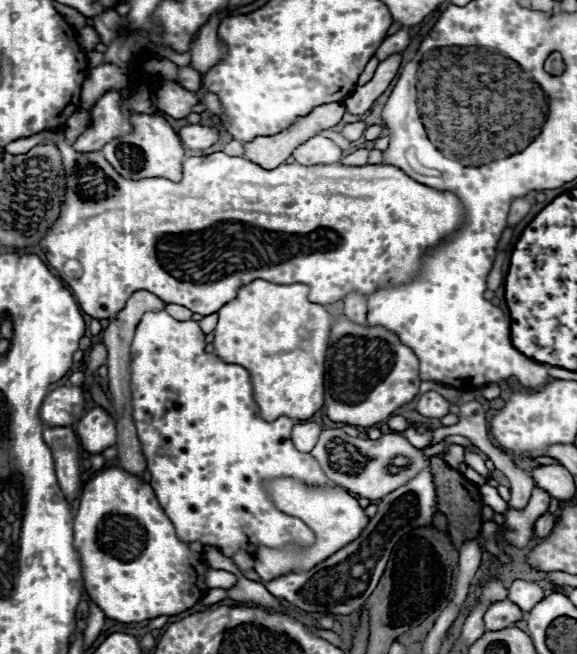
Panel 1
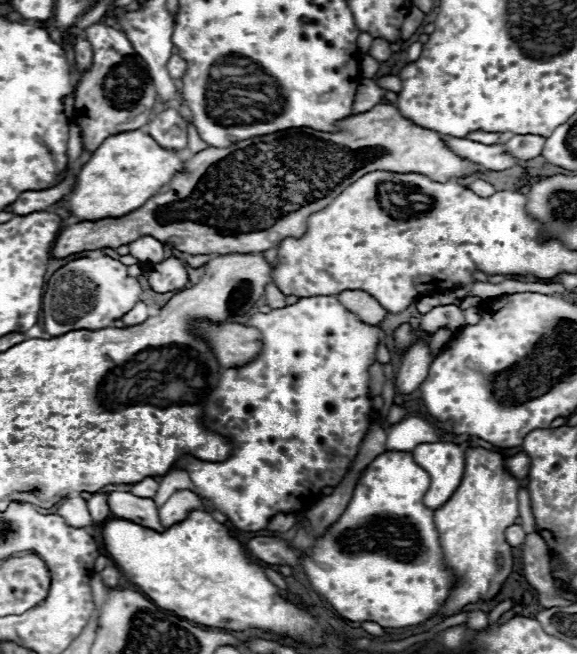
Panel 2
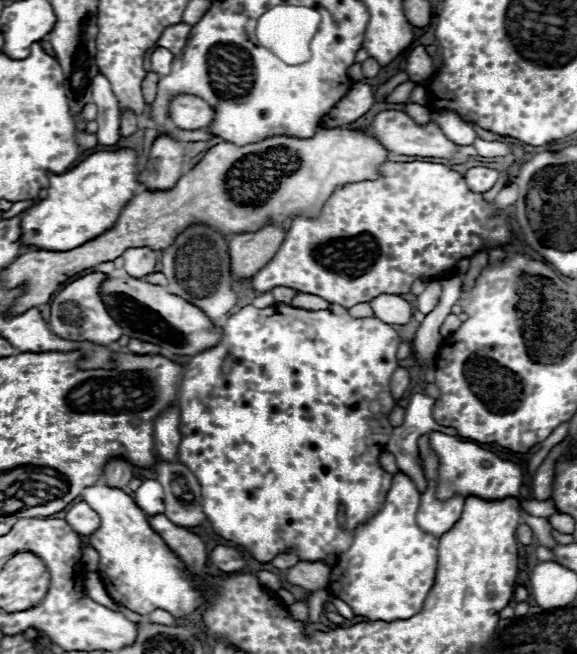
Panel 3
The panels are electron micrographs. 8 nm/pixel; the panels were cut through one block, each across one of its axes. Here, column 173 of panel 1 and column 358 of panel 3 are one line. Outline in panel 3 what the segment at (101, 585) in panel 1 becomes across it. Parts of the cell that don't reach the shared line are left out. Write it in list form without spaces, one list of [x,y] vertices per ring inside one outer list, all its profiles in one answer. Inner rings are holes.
[[[396,472],[382,510],[354,530],[350,548],[338,554],[330,568],[328,592],[346,602],[354,614],[374,622],[394,622],[422,610],[436,576],[438,538],[426,534],[416,522],[420,496],[416,484],[406,474]]]

